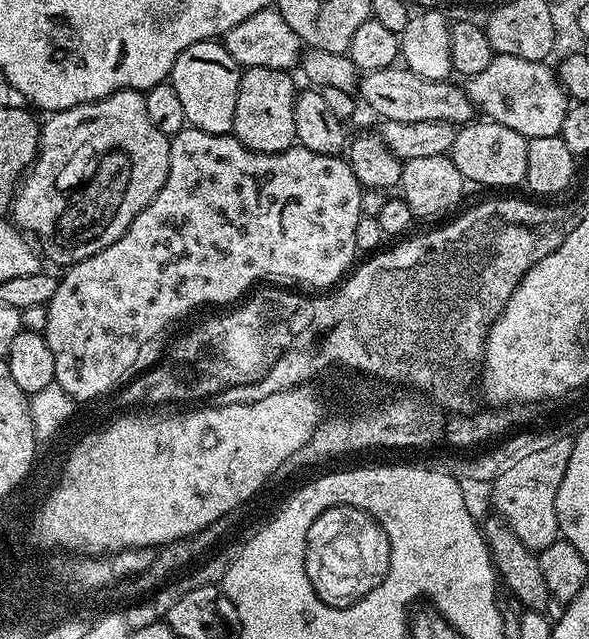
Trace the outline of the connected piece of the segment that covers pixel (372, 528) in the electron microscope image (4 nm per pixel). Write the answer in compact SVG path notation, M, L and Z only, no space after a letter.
M353 504L330 507L314 520L307 534L304 569L322 602L347 608L383 583L389 570L390 546L386 532L368 512Z

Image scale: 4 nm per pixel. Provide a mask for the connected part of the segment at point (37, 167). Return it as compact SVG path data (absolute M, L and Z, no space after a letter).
M134 88L51 113L47 119L45 124L43 121L39 125L40 144L36 147L36 159L24 173L11 201L10 220L17 228L40 239L39 251L47 259L49 256L56 264L71 266L118 242L118 238L126 234L130 222L134 222L158 190L162 190L170 170L172 142L150 123L144 92Z

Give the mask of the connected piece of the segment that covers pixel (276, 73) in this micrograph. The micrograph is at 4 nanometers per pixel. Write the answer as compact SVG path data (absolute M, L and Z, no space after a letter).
M246 68L241 71L238 82L238 102L234 102L234 122L231 135L241 140L245 146L255 152L281 152L297 143L296 123L294 122L294 106L298 95L298 87L292 81L293 73L282 68Z

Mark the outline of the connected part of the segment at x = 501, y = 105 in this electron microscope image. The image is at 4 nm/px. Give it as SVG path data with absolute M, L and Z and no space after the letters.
M496 54L482 74L467 77L466 91L473 105L478 106L479 111L481 108L483 115L496 124L510 126L510 130L518 130L518 134L527 136L529 140L558 136L570 97L561 86L553 65L552 68L550 65L548 62Z

